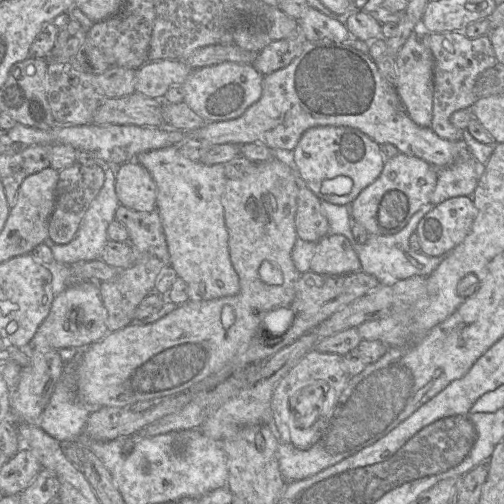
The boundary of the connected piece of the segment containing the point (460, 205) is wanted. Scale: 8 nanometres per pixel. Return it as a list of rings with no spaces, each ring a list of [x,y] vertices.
[[[470,196],[452,197],[436,205],[416,227],[420,252],[433,257],[447,255],[467,236],[475,217]]]

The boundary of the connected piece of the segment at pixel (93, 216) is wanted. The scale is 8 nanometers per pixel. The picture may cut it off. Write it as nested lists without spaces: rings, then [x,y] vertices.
[[[105,167],[104,184],[82,218],[74,238],[65,245],[54,243],[49,237],[45,239],[44,244],[51,249],[56,265],[70,265],[80,261],[100,259],[102,250],[108,241],[108,226],[115,219],[116,210],[120,205],[115,191],[116,168]]]

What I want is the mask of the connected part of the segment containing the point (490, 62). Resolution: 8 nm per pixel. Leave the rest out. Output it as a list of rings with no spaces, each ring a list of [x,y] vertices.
[[[462,31],[431,33],[428,45],[433,56],[433,112],[430,128],[440,137],[452,142],[462,141],[464,130],[453,126],[450,116],[456,111],[470,109],[476,102],[473,88],[478,77],[496,65],[497,59],[489,35],[470,39]]]

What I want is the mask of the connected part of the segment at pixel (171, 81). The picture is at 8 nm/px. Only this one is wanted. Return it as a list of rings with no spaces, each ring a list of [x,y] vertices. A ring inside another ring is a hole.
[[[184,60],[148,61],[136,70],[135,92],[161,99],[173,85],[182,85],[192,69]]]

